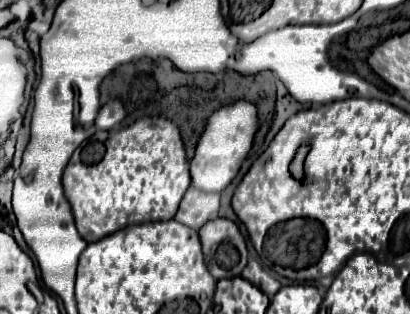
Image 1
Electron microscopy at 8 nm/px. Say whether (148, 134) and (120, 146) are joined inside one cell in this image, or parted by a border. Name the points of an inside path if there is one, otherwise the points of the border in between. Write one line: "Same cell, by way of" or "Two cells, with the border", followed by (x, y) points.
Same cell, by way of (124, 136)

